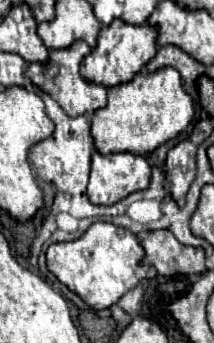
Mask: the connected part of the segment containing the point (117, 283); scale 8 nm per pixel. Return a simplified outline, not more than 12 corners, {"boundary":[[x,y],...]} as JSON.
{"boundary":[[96,222],[46,250],[48,270],[94,310],[144,280],[130,230]]}

